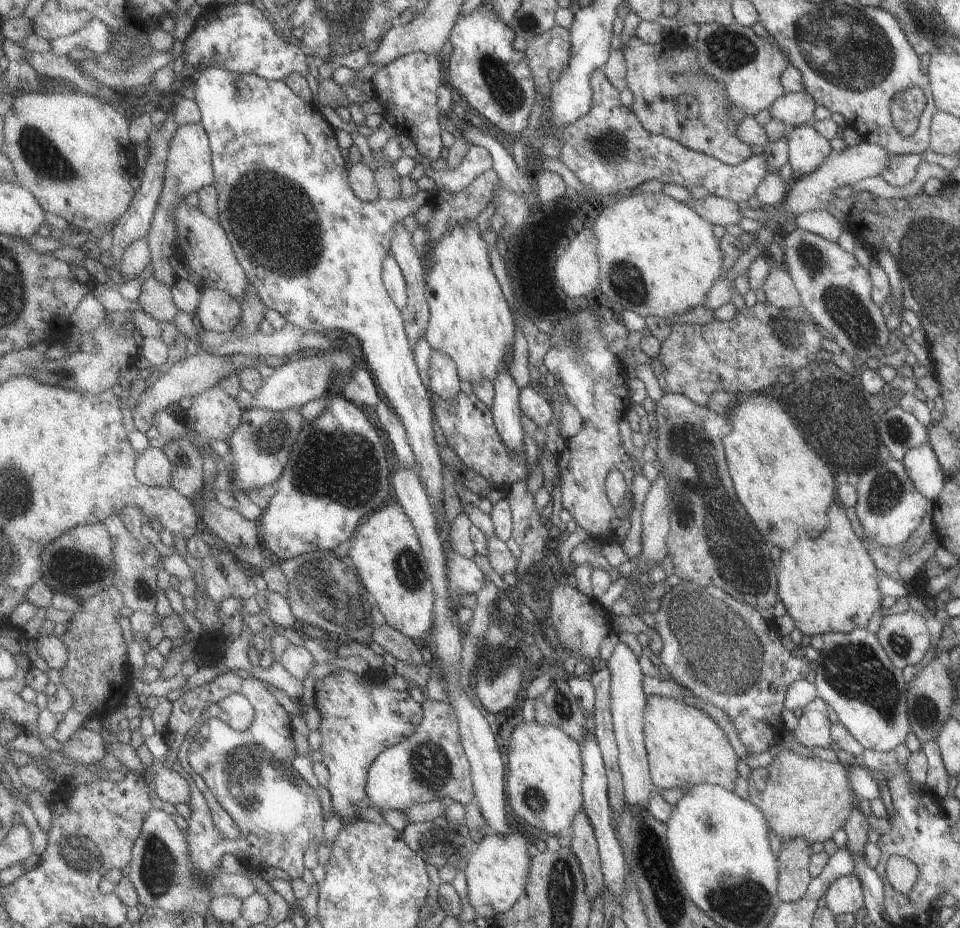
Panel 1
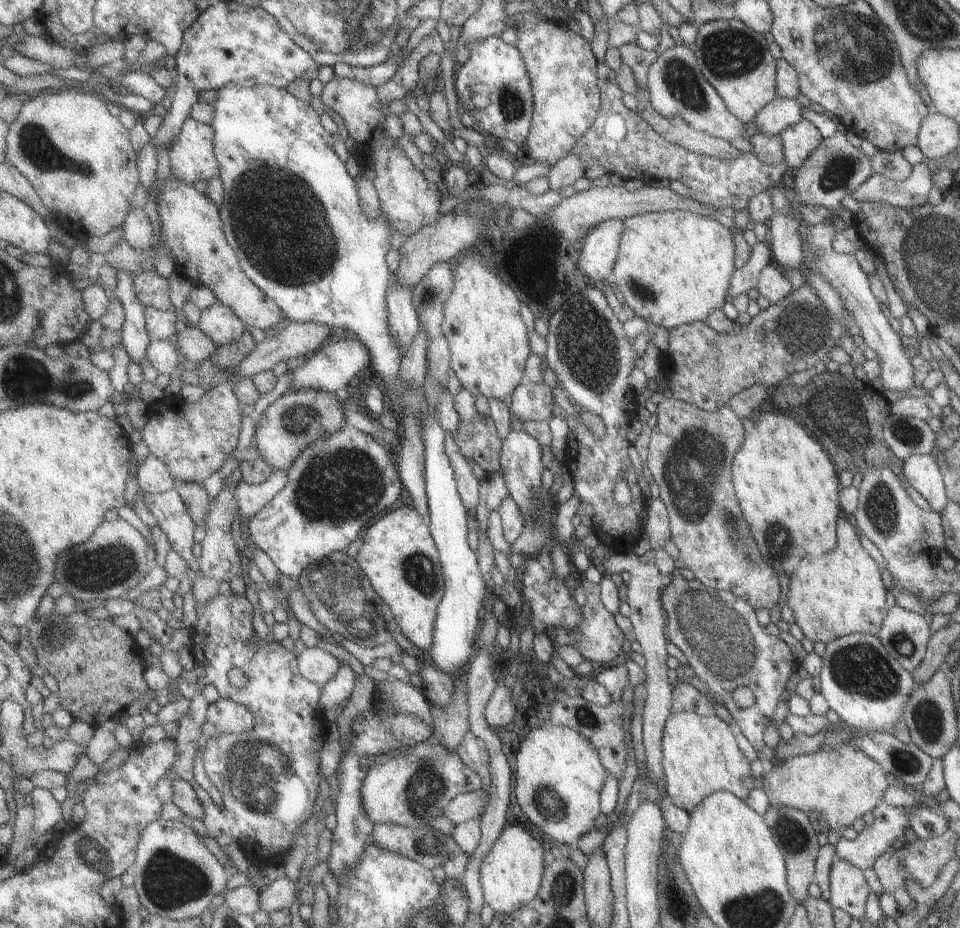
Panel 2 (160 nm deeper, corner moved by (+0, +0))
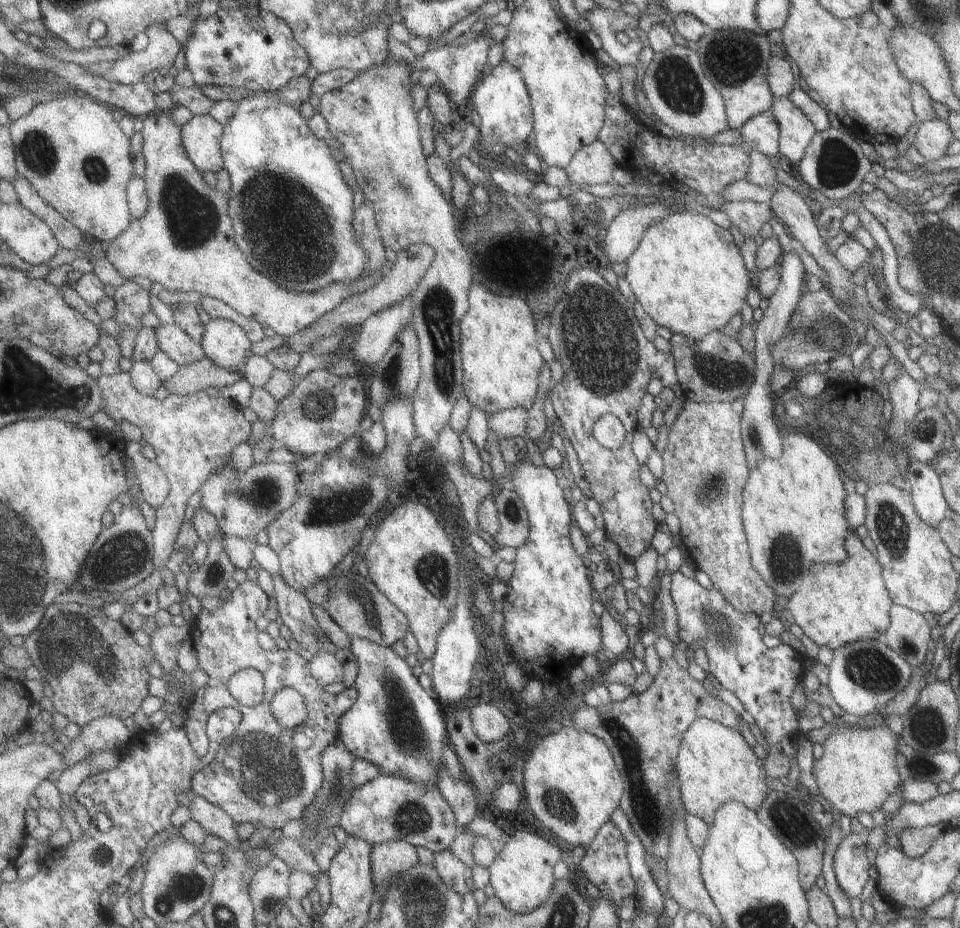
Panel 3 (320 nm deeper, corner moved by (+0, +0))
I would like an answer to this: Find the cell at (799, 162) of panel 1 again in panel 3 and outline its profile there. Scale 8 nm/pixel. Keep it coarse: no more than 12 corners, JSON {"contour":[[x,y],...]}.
{"contour":[[787,97],[769,112],[779,125],[777,156],[795,166],[816,127]]}

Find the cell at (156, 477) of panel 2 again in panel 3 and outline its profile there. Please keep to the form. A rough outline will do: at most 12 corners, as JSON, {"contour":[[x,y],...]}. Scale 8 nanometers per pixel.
{"contour":[[132,441],[126,456],[134,462],[144,500],[155,510],[170,493],[168,476]]}

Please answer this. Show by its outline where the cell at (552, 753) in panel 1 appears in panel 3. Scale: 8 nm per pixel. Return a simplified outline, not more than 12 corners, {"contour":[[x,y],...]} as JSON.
{"contour":[[563,727],[523,767],[532,814],[588,847],[624,798],[609,745]]}

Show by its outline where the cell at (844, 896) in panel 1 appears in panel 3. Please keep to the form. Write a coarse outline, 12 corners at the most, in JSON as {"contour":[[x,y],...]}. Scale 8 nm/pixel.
{"contour":[[847,833],[832,856],[832,871],[849,898],[868,879],[866,834]]}

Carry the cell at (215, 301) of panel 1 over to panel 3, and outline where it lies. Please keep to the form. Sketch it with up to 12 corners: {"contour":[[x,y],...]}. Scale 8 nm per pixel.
{"contour":[[212,318],[201,343],[213,363],[243,373],[253,356],[247,332]]}

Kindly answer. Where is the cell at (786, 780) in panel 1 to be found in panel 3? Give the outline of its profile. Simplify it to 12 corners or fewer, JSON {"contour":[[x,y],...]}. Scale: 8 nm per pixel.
{"contour":[[825,684],[834,711],[811,772],[841,816],[879,809],[901,781],[901,736],[845,725]]}

